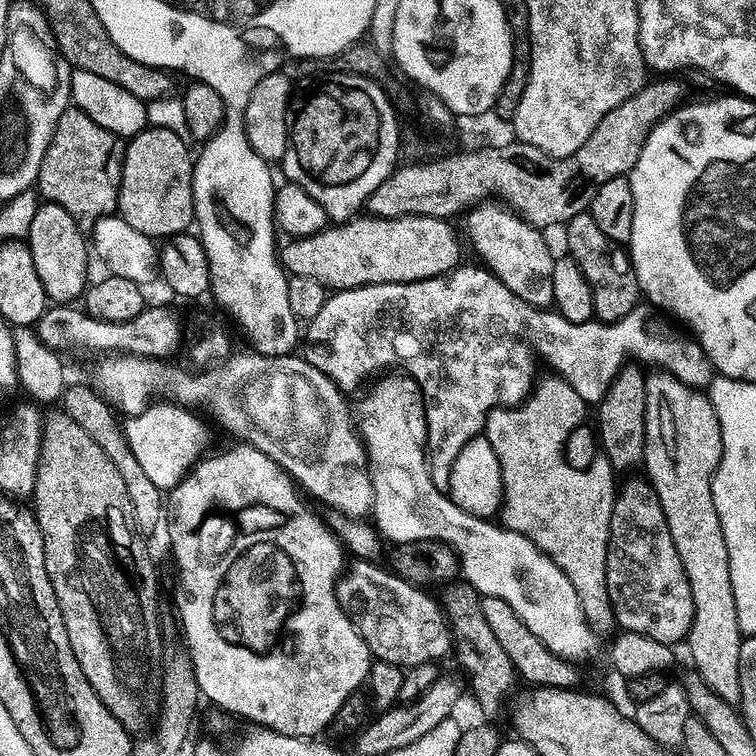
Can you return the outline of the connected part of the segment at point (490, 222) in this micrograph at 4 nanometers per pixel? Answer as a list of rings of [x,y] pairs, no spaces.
[[[483,202],[468,215],[470,236],[477,254],[488,270],[495,273],[504,285],[529,307],[549,309],[554,303],[554,268],[556,256],[544,238],[545,233],[525,221],[505,205]]]

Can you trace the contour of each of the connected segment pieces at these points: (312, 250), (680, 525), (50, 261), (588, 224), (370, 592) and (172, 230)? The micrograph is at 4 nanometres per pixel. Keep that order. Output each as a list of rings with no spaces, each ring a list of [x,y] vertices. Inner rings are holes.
[[[365,215],[365,220],[361,218],[353,218],[347,222],[337,223],[335,226],[329,226],[324,231],[307,236],[304,240],[287,241],[288,245],[279,249],[278,255],[280,263],[283,265],[285,271],[292,276],[301,276],[302,278],[314,279],[318,283],[324,285],[328,290],[335,290],[336,292],[350,291],[352,288],[370,287],[372,284],[413,284],[414,282],[422,282],[430,278],[438,278],[439,276],[447,276],[449,272],[455,272],[457,268],[461,267],[462,260],[460,260],[460,240],[456,237],[456,232],[451,228],[453,226],[447,219],[436,219],[434,217],[422,216],[404,216],[398,217],[396,220],[387,220],[386,218]]]
[[[657,371],[654,374],[648,376],[648,385],[646,386],[646,450],[644,451],[643,467],[648,468],[646,473],[647,479],[650,481],[653,488],[656,489],[657,497],[661,502],[661,508],[665,512],[666,518],[669,520],[670,534],[674,538],[674,546],[678,550],[678,555],[682,560],[686,570],[686,577],[690,582],[690,587],[693,590],[694,596],[694,622],[693,628],[689,632],[688,639],[686,641],[686,648],[692,655],[692,660],[696,663],[695,671],[709,686],[710,690],[714,694],[718,694],[719,698],[725,699],[726,702],[739,705],[742,698],[742,678],[740,677],[740,663],[742,662],[742,646],[745,642],[745,635],[740,631],[740,623],[738,622],[738,606],[734,602],[734,584],[730,578],[730,554],[726,550],[726,538],[724,537],[724,531],[722,530],[722,522],[718,518],[718,510],[714,506],[714,478],[716,477],[716,471],[720,468],[720,463],[724,457],[724,439],[722,438],[722,426],[719,420],[716,418],[716,408],[711,402],[705,402],[706,396],[703,391],[686,386],[678,378],[669,376],[668,373]]]
[[[41,203],[35,215],[34,224],[26,239],[28,249],[34,254],[34,266],[38,266],[38,278],[46,286],[46,294],[53,305],[71,305],[85,295],[89,287],[88,256],[90,244],[84,241],[85,229],[62,206]]]
[[[591,211],[582,212],[573,218],[566,225],[566,232],[568,232],[567,255],[578,262],[578,266],[590,286],[590,294],[594,294],[595,319],[601,324],[617,324],[625,320],[635,308],[641,307],[642,293],[638,274],[632,265],[631,255],[621,245],[606,238],[606,234],[602,234],[602,229],[598,226],[598,222],[594,222]]]
[[[357,559],[352,563],[347,565],[344,575],[341,576],[340,581],[336,583],[336,597],[342,606],[342,610],[354,622],[354,626],[358,630],[358,634],[362,634],[362,638],[366,642],[366,646],[370,646],[373,657],[375,657],[380,664],[392,664],[394,667],[398,667],[403,670],[409,670],[427,663],[444,662],[444,659],[451,654],[452,646],[454,650],[454,639],[452,634],[452,625],[449,623],[448,614],[442,607],[441,601],[439,600],[438,602],[434,597],[428,596],[432,594],[429,594],[427,591],[425,591],[425,589],[416,588],[412,584],[407,584],[407,582],[405,582],[401,576],[396,575],[395,572],[389,570],[387,567],[384,567],[385,569],[379,568],[379,563],[373,562],[371,559]]]
[[[153,127],[127,141],[126,160],[131,165],[130,178],[125,176],[120,183],[118,212],[142,234],[153,238],[171,238],[183,236],[193,227],[196,219],[192,185],[194,156],[188,153],[188,147],[189,141],[170,130]],[[168,167],[172,167],[172,176],[168,176],[164,169]]]

